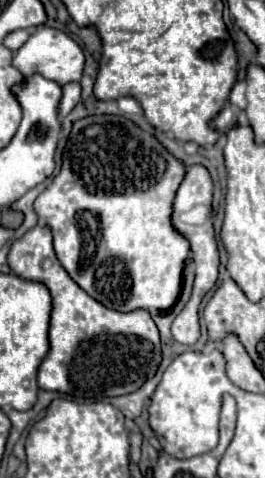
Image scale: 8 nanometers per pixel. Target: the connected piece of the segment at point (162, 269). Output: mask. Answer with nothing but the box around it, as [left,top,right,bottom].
[34,115,190,311]

